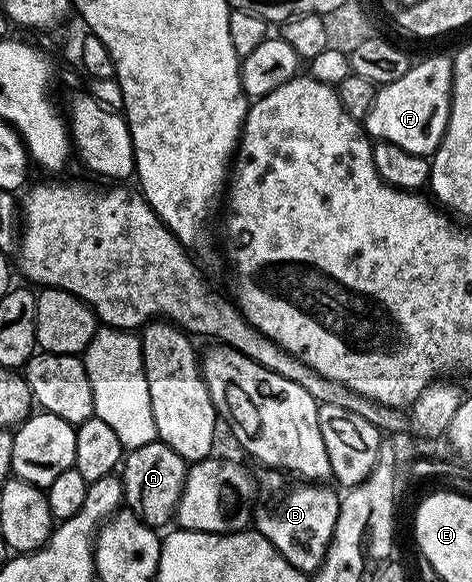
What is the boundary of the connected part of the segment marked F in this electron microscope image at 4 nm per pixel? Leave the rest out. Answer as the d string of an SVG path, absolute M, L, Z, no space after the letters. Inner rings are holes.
M435 54L412 64L401 80L380 85L375 91L373 108L369 108L369 116L365 119L368 135L381 142L397 144L397 148L405 148L405 152L424 156L434 154L449 124L453 88L451 64L450 57Z

